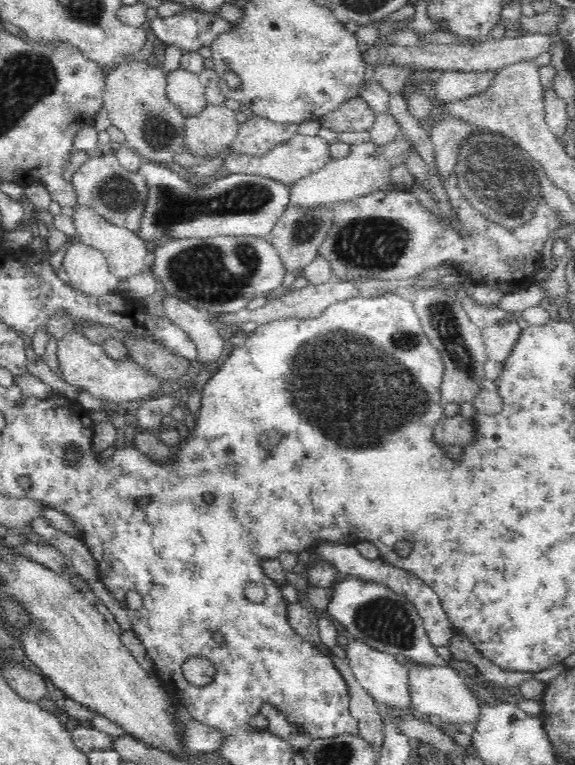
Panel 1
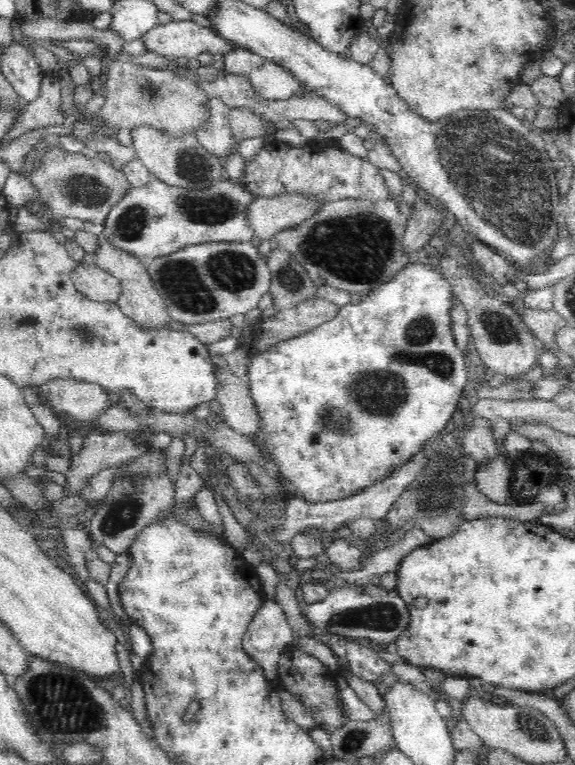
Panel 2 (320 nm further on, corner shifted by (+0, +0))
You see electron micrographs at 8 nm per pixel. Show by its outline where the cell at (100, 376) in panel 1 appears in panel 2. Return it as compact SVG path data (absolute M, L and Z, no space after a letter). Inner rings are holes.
M56 379L33 387L33 390L62 419L88 426L108 408L108 393L100 385L88 382Z

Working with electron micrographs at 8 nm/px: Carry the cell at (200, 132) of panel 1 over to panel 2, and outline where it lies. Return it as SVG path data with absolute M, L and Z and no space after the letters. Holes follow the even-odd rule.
M242 106L242 108L231 108L229 110L229 123L233 132L233 140L236 144L248 138L262 137L274 132L274 122L262 118L253 110Z

